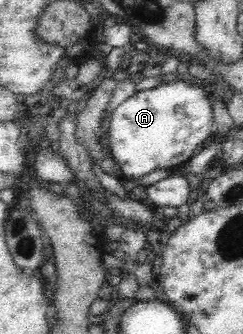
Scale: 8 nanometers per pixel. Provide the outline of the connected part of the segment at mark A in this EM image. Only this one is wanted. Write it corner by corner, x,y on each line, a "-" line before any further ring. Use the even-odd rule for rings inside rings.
183,80
136,90
111,114
106,151
119,163
123,175
138,178
155,169
172,171
213,136
214,107
207,90

